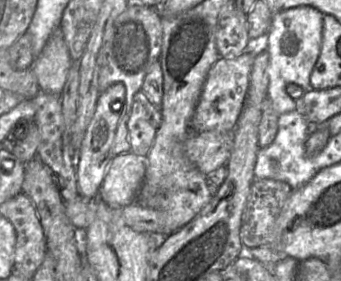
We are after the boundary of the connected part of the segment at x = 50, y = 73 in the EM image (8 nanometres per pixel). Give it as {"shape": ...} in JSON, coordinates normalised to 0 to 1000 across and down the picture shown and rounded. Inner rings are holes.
{"shape":[[[173,93],[152,114],[91,231],[117,320],[176,338],[208,228],[202,174]]]}

